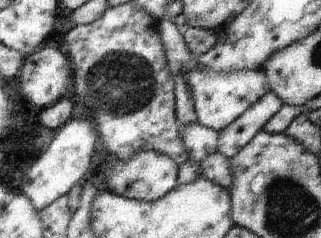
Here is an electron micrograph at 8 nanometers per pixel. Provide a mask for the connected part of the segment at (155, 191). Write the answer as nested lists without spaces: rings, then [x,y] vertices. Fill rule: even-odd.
[[[155,150],[140,151],[133,154],[128,160],[120,160],[118,158],[112,158],[111,161],[106,160],[100,164],[99,171],[93,174],[98,174],[100,178],[105,181],[105,189],[111,193],[115,193],[118,196],[126,197],[127,199],[136,199],[139,201],[152,202],[162,198],[167,192],[170,192],[173,188],[179,185],[178,171],[179,165],[170,158],[170,156],[162,154]]]

